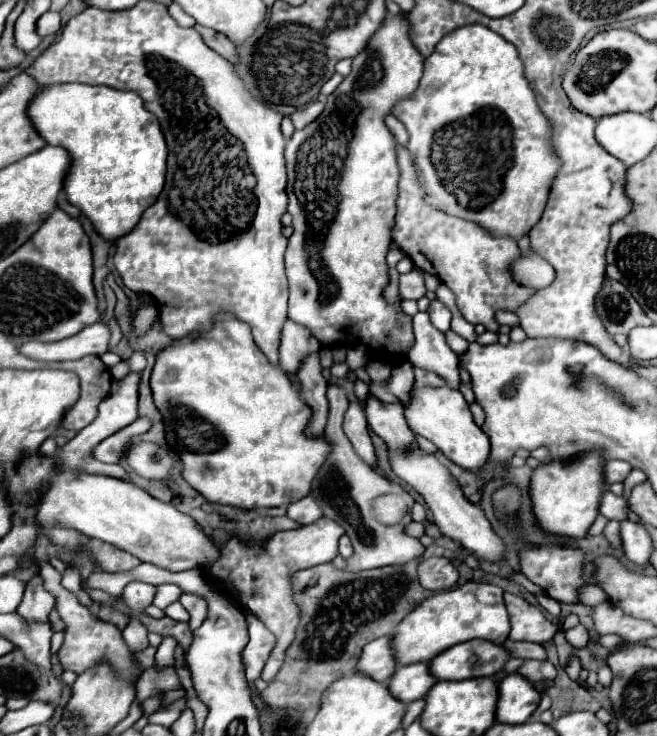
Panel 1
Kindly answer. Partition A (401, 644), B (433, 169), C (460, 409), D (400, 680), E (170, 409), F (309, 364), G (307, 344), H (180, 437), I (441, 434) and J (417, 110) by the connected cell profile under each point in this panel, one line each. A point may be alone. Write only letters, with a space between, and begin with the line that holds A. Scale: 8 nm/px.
A
B J
C I
D
E H
F
G

